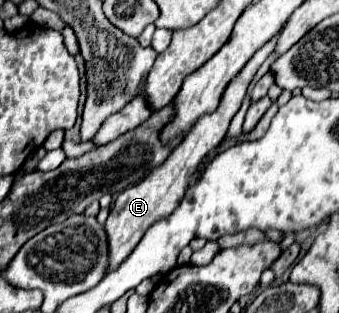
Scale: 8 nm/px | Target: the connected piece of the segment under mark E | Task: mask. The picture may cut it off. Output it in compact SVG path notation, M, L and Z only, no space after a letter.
M275 35L271 41L267 41L267 45L263 45L259 49L259 53L255 53L255 57L251 57L251 61L237 73L237 77L231 81L231 85L227 85L227 89L223 91L219 107L213 113L201 115L199 121L195 121L195 127L185 135L185 139L171 151L171 155L159 167L155 167L141 183L127 187L117 197L115 205L111 207L109 219L105 223L107 239L109 239L109 253L111 253L111 269L115 269L119 263L123 263L131 255L135 245L141 241L143 233L155 221L171 215L171 211L179 205L179 201L183 199L185 189L191 183L191 177L193 177L197 165L203 161L203 157L209 151L213 151L223 141L233 115L239 111L239 107L241 107L241 103L243 103L243 99L247 95L247 87L249 87L251 79L255 77L255 73L261 67L261 63L273 53L273 49L277 45L277 39L279 39L279 35Z

